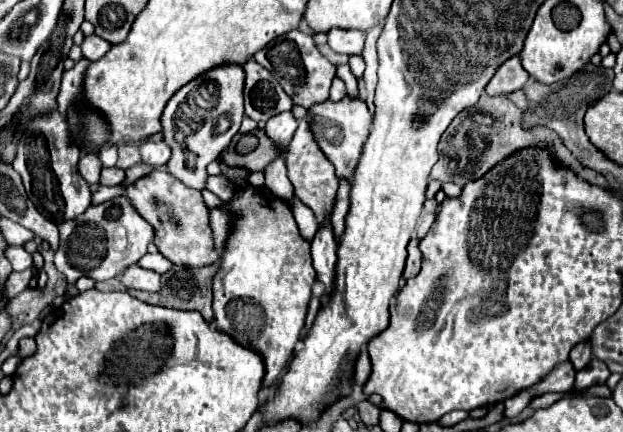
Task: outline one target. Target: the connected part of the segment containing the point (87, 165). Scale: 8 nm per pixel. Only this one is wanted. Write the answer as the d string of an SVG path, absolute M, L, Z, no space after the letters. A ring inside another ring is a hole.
M95 153L81 155L81 159L79 159L79 173L81 173L81 177L89 185L97 183L99 181L99 173L101 173L101 161L99 161L99 157Z

